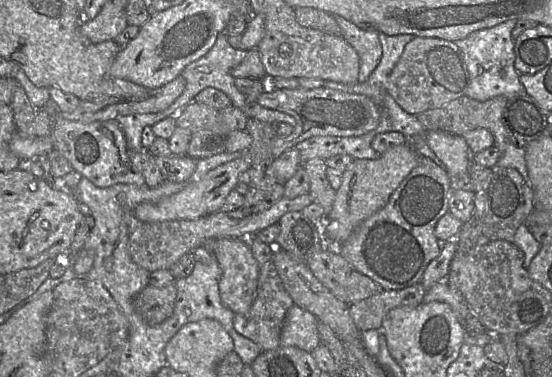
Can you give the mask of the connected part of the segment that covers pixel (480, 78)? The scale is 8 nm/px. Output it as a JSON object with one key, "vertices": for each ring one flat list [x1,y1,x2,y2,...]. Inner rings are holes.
{"vertices":[[511,19,491,28,470,33,467,37,454,41,464,55,469,73,469,84,465,95,478,101,487,101,497,96,507,99,525,95,525,88,520,82,520,73,515,69,515,40,511,33,517,20]]}

